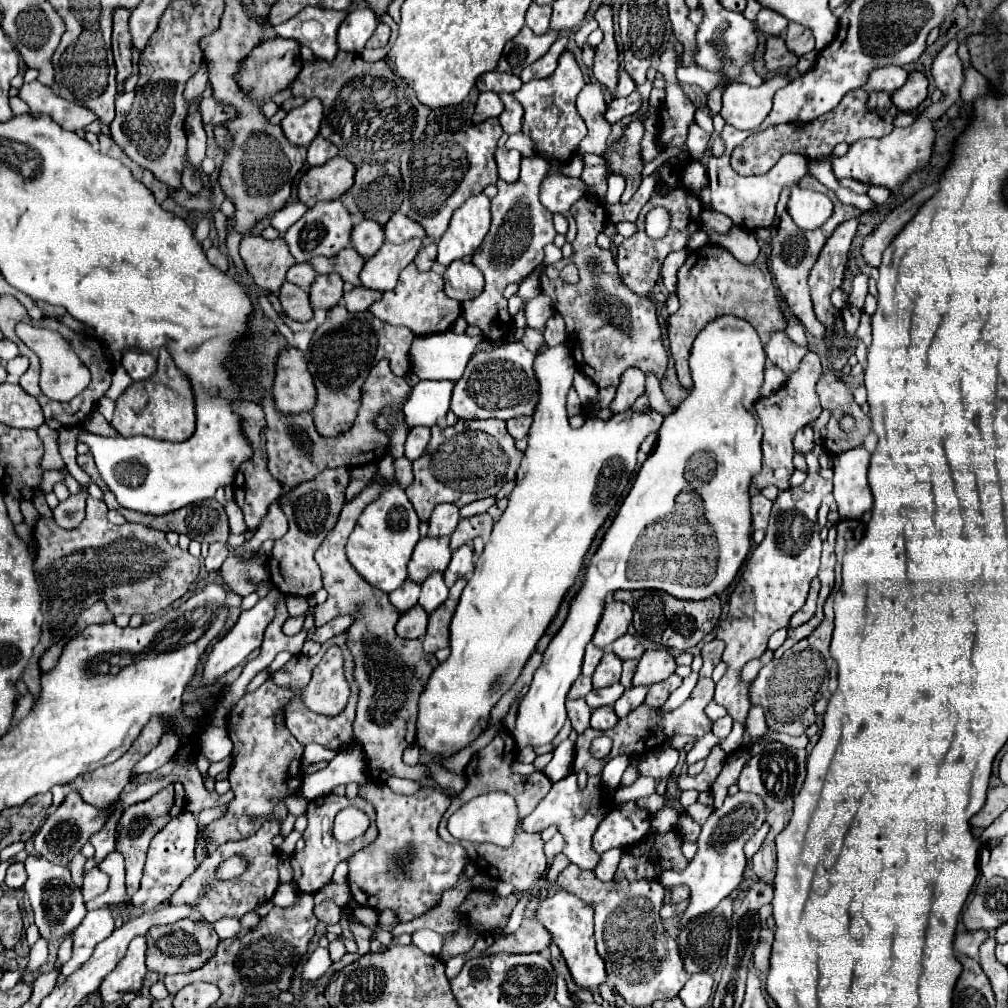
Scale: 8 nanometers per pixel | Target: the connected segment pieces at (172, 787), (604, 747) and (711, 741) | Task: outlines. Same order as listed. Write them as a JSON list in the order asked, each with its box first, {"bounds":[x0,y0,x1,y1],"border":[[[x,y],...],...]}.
[{"bounds":[115,784,185,896],"border":[[[169,784],[165,786],[161,792],[157,792],[155,796],[151,796],[145,802],[137,802],[133,806],[127,806],[119,818],[119,830],[117,830],[117,838],[115,838],[115,848],[117,852],[123,854],[125,858],[125,872],[127,872],[127,894],[133,896],[139,890],[139,882],[141,882],[141,874],[143,874],[143,864],[145,864],[145,854],[147,854],[147,846],[151,842],[151,838],[163,830],[163,826],[167,826],[167,822],[179,814],[179,798],[181,798],[181,812],[185,808],[185,790],[181,784],[181,796],[179,796],[179,784]]]},{"bounds":[590,736,611,760],"border":[[[599,736],[595,738],[590,747],[591,755],[599,760],[605,760],[611,752],[611,740],[607,736]]]},{"bounds":[687,732,719,764],"border":[[[711,732],[705,734],[703,738],[699,738],[699,740],[693,744],[693,748],[687,752],[687,764],[695,764],[697,760],[707,758],[709,752],[711,752],[711,748],[713,748],[715,744],[719,744],[719,738],[715,738]]]}]

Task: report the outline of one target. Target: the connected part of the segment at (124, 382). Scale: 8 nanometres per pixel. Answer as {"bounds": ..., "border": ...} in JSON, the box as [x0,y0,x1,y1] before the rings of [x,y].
{"bounds":[107,366,131,400],"border":[[[119,366],[119,368],[115,368],[115,374],[113,374],[113,384],[111,384],[111,388],[107,390],[107,398],[111,398],[111,400],[117,400],[119,398],[119,394],[127,388],[127,386],[131,386],[131,378],[129,378],[129,374],[123,370],[123,366]]]}

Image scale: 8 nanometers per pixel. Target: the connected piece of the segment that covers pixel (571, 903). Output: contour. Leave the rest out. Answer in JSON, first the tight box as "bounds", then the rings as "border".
{"bounds":[525,890,607,990],"border":[[[559,890],[551,898],[533,896],[525,908],[525,918],[535,918],[539,924],[543,924],[547,928],[547,932],[551,934],[551,940],[561,948],[565,962],[567,962],[567,968],[569,968],[577,986],[597,990],[605,982],[605,978],[607,978],[605,962],[597,954],[597,948],[595,948],[593,910],[589,904],[585,904],[575,894]]]}

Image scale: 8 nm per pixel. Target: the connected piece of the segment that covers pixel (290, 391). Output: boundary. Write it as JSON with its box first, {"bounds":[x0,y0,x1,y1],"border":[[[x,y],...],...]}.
{"bounds":[273,348,315,414],"border":[[[287,348],[277,360],[277,376],[273,384],[275,408],[281,414],[311,412],[315,406],[315,386],[307,370],[305,358],[297,348]]]}

